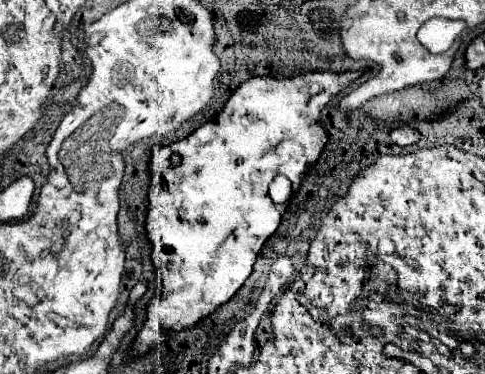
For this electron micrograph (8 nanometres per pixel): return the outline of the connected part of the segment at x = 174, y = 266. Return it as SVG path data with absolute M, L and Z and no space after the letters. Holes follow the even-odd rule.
M313 71L313 73L307 73L307 75L301 75L301 77L285 77L285 79L273 79L273 77L253 77L245 83L241 83L237 87L237 91L229 97L229 101L225 103L223 111L209 119L205 125L197 127L189 137L173 143L173 145L165 145L165 147L155 147L153 149L153 157L151 157L151 189L149 189L149 217L147 217L147 233L149 233L149 239L153 241L153 263L155 267L161 271L163 275L163 283L161 283L161 289L159 289L159 297L149 303L147 307L147 323L145 327L139 331L137 339L135 339L135 349L133 349L133 355L143 355L147 353L151 347L155 347L157 343L163 341L165 333L167 331L181 331L181 329L187 329L187 327L193 327L197 321L201 321L203 317L211 315L219 305L223 305L223 301L229 301L237 291L239 287L245 283L245 279L249 277L251 269L253 269L253 263L257 259L257 253L261 251L263 243L265 243L265 237L271 237L279 223L281 223L281 215L285 213L287 209L287 201L285 203L273 203L271 197L269 197L269 183L273 181L275 175L285 175L293 181L293 193L297 193L297 189L301 187L303 179L305 179L305 171L307 171L307 165L309 163L315 163L315 155L319 157L323 147L327 145L329 141L329 133L325 131L325 127L321 125L321 115L323 115L323 109L327 107L327 103L331 103L331 99L335 95L339 95L351 81L359 79L365 71L341 71L341 73L329 73L329 71ZM171 153L181 153L183 161L177 169L171 169L169 167L169 155Z

